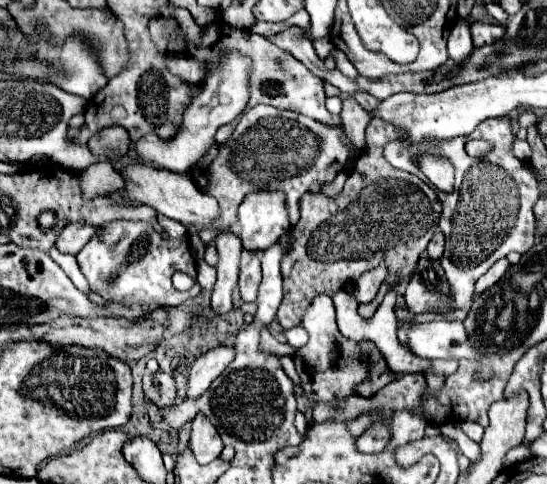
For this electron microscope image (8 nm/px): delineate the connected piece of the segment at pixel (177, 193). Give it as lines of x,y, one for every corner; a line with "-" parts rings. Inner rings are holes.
130,163
122,175
126,179
126,187
122,189
122,201
140,201
182,225
200,227
200,239
205,245
222,233
222,231
212,229
212,219
216,219
216,215
220,213
216,199
200,191
188,173
172,173
164,169
154,169
148,163

